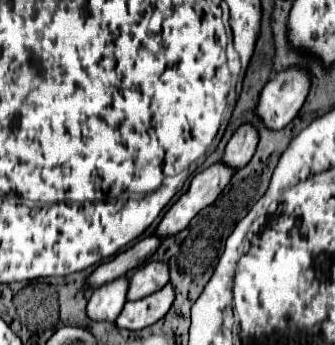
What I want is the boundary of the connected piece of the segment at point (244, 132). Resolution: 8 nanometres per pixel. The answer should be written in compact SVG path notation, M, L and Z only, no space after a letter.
M242 125L232 135L232 139L228 141L226 151L224 151L224 157L222 157L222 163L224 165L230 165L232 169L244 167L252 159L252 155L254 155L256 143L258 143L256 129L252 125Z

